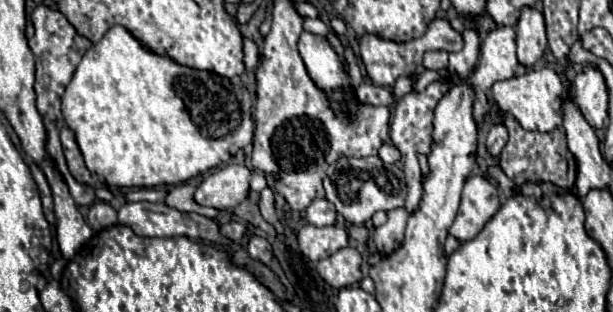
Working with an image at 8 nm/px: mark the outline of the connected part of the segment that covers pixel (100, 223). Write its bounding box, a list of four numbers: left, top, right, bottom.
[87,201,117,231]

